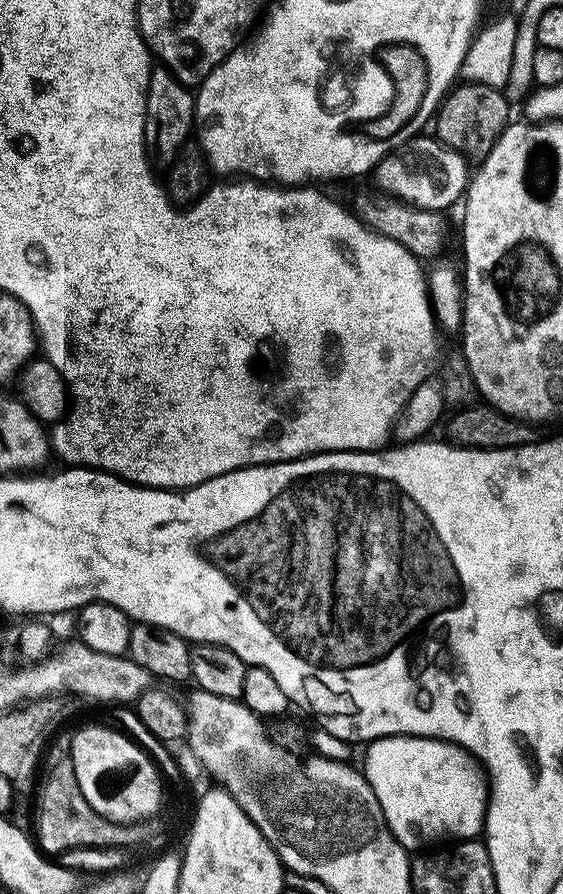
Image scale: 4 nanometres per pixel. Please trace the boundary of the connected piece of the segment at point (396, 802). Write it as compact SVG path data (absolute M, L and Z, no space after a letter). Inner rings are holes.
M382 736L378 740L373 740L367 745L368 753L364 756L362 771L364 777L370 782L374 794L378 798L378 806L382 806L382 814L394 834L394 838L406 850L420 848L423 844L428 844L431 840L440 840L443 836L456 836L457 841L463 842L479 837L484 831L484 818L488 815L488 801L490 799L490 788L486 783L485 773L481 765L474 759L472 753L467 752L459 744L452 744L448 740L434 740L430 736Z

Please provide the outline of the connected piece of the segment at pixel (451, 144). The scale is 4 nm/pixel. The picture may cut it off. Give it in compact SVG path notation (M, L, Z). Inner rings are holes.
M465 82L460 86L461 88L453 87L444 97L434 117L434 136L445 148L459 152L465 161L482 162L490 154L492 147L500 141L500 135L510 123L510 101L498 88Z

